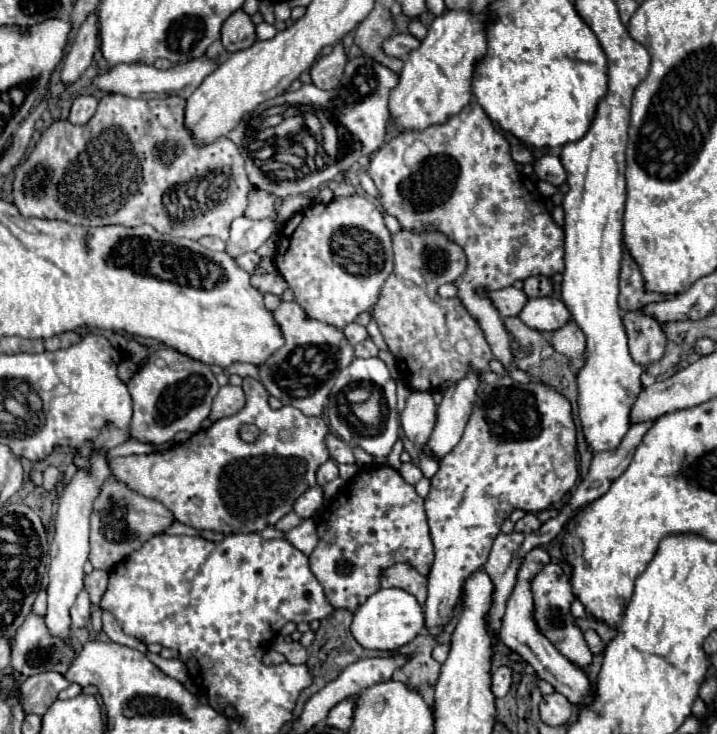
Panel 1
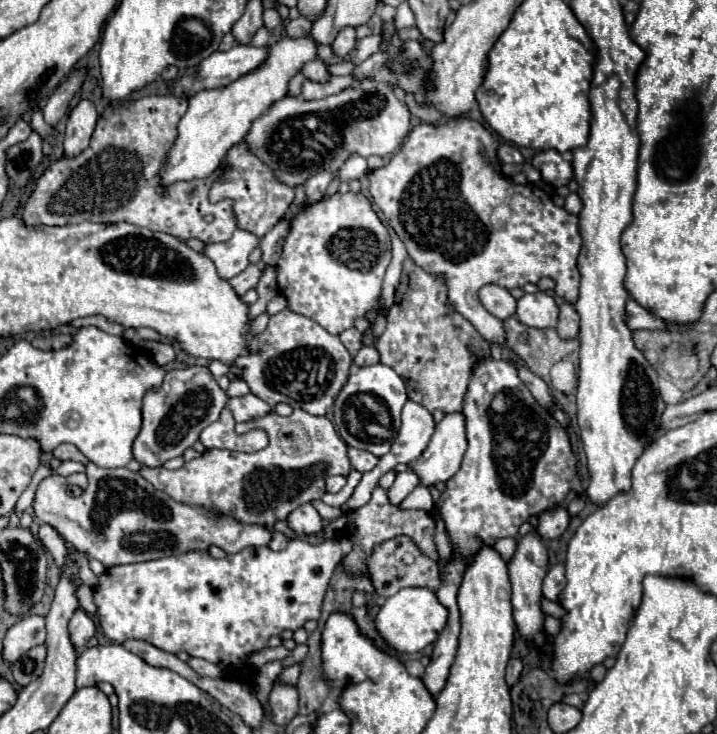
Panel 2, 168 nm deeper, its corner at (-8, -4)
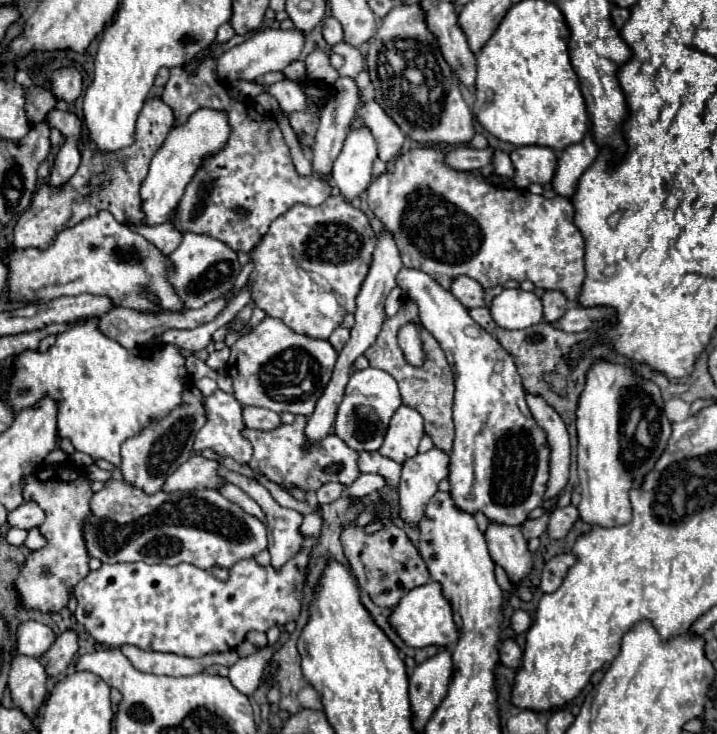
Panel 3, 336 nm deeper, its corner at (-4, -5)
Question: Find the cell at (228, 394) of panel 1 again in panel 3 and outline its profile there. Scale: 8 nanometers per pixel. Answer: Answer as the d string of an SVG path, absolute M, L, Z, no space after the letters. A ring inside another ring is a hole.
M244 406L242 418L244 418L246 428L256 428L256 430L272 430L282 424L280 416L276 412L266 410L266 408L258 408L258 406Z

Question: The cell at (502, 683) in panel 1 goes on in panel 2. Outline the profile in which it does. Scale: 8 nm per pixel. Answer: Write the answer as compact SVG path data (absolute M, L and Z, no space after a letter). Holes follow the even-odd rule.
M512 657L508 661L508 669L506 669L506 683L508 685L514 685L520 677L520 671L522 671L522 661L518 657Z

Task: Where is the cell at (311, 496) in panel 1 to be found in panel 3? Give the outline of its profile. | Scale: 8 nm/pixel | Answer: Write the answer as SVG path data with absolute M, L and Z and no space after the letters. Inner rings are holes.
M220 464L220 474L228 482L242 488L250 498L254 498L268 518L268 550L272 556L274 568L282 566L294 552L302 548L304 536L300 532L304 516L290 508L280 508L270 492L256 480L250 480L238 472L232 472Z

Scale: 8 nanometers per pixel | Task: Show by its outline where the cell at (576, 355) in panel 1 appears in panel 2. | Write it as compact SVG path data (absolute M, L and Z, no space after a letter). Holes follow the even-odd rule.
M562 303L560 315L558 315L558 325L556 325L558 335L562 339L574 339L574 337L578 337L578 329L580 329L580 317L578 317L574 305Z

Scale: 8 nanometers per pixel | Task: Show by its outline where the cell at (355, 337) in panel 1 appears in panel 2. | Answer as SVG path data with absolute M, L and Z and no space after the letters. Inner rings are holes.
M350 327L350 329L342 331L338 337L340 337L340 341L344 343L344 347L346 347L352 355L354 355L354 353L358 353L358 349L362 347L362 343L360 343L362 333L360 333L356 327Z

